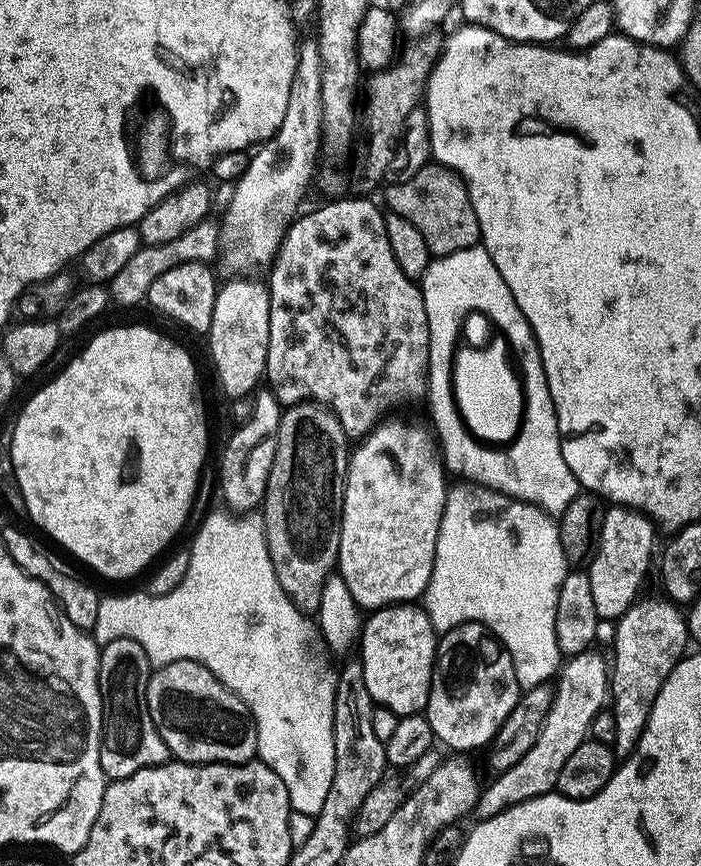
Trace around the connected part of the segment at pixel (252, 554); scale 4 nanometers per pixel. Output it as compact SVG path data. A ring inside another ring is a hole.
M227 511L224 512L210 513L205 518L204 525L197 530L196 537L193 538L192 545L190 545L192 557L190 558L190 566L186 570L186 578L182 578L182 582L178 582L178 586L173 592L161 596L149 596L147 591L144 590L132 592L129 596L105 595L98 606L98 618L94 621L92 629L90 629L90 635L101 646L114 642L123 636L130 638L134 642L138 642L138 646L142 646L142 650L146 650L148 663L153 666L178 662L179 660L193 660L202 666L206 666L206 670L210 670L216 675L252 713L252 720L256 723L256 750L259 759L274 770L274 773L278 774L279 778L282 778L284 784L286 784L291 809L315 817L319 815L322 806L325 804L326 794L333 791L334 785L335 744L332 727L334 726L337 669L334 664L332 668L331 662L333 663L333 661L330 659L330 653L320 635L320 629L305 613L300 612L294 606L294 602L290 602L290 598L282 590L282 586L274 574L274 566L270 562L270 554L264 537L263 519L233 518Z

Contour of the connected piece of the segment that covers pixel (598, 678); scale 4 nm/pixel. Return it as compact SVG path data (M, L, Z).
M596 650L580 652L577 656L569 656L563 661L555 683L555 692L548 717L544 719L542 730L538 734L538 742L522 754L522 758L510 770L499 773L481 791L474 809L480 820L490 818L502 810L539 796L547 796L558 782L558 774L562 774L562 766L570 759L570 754L578 750L584 741L589 739L594 718L605 707L610 696L610 664L596 653Z

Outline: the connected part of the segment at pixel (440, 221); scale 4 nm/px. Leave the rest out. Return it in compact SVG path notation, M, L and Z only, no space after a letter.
M429 162L422 166L422 170L418 170L418 174L414 174L414 178L388 184L385 189L383 203L387 211L411 222L418 229L418 234L422 234L422 239L433 257L458 254L458 250L474 248L481 243L478 214L474 214L474 206L470 202L464 179L453 168Z

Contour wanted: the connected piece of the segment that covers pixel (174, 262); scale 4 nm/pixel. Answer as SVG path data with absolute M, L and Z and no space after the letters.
M205 222L194 226L182 238L174 238L174 242L166 242L162 246L141 246L138 254L114 274L114 278L108 281L106 291L110 297L111 303L121 304L124 308L132 308L135 304L144 304L150 286L154 286L156 279L166 274L166 270L174 270L182 262L202 262L208 264L215 261L218 256L218 241L220 239L220 229L212 222Z

